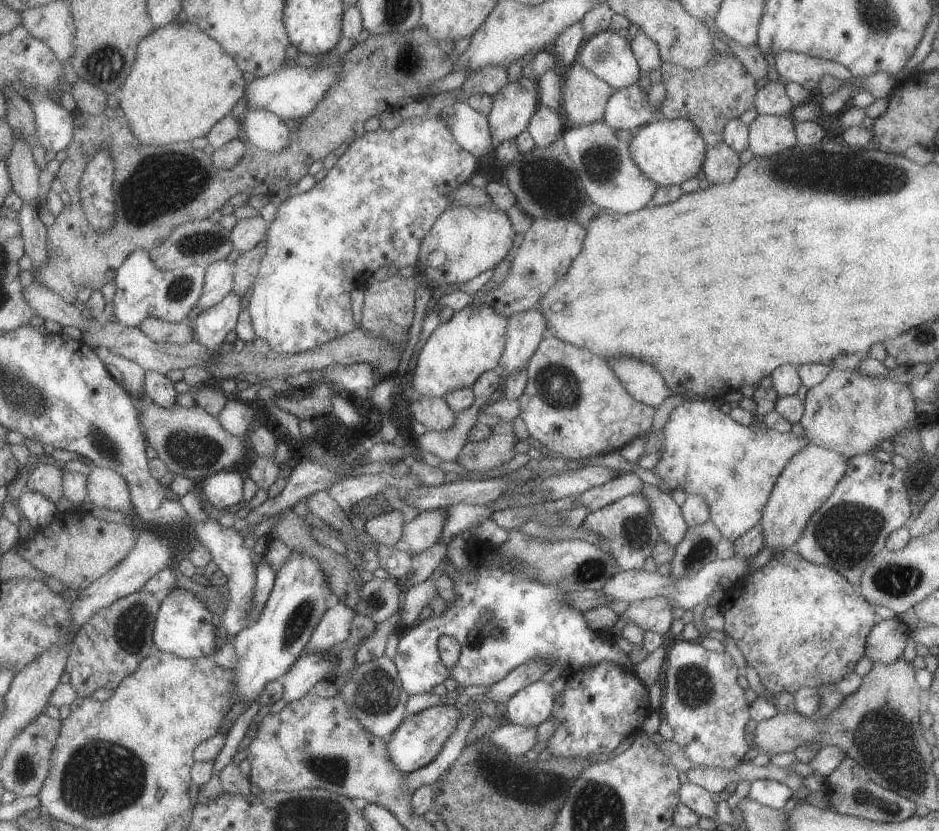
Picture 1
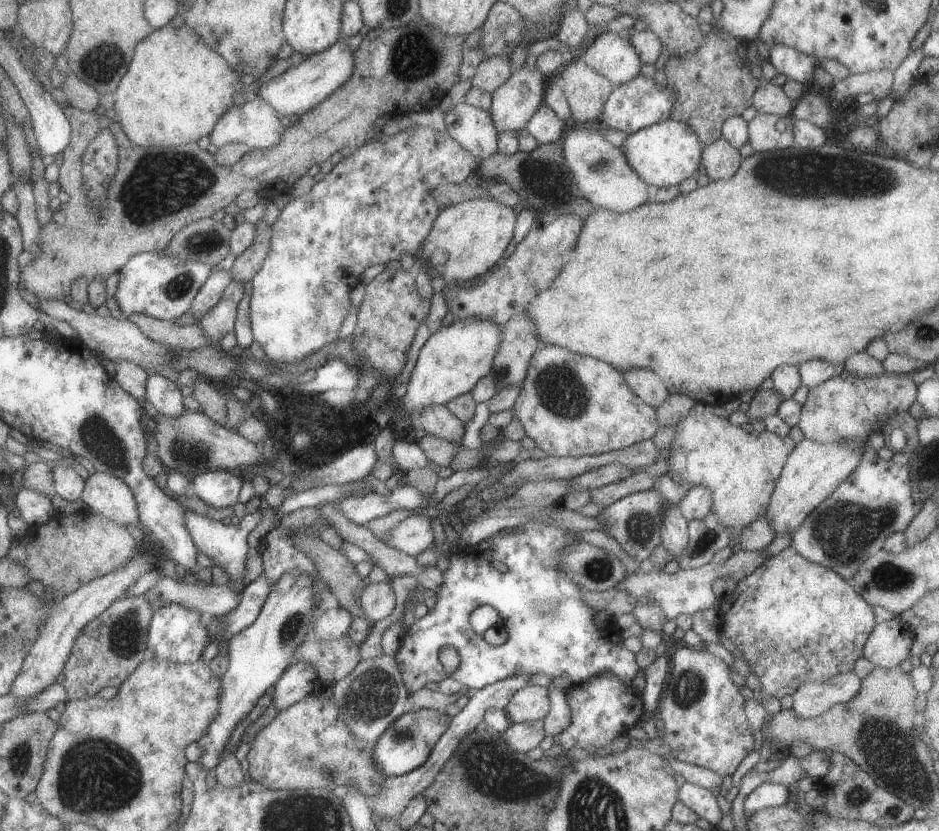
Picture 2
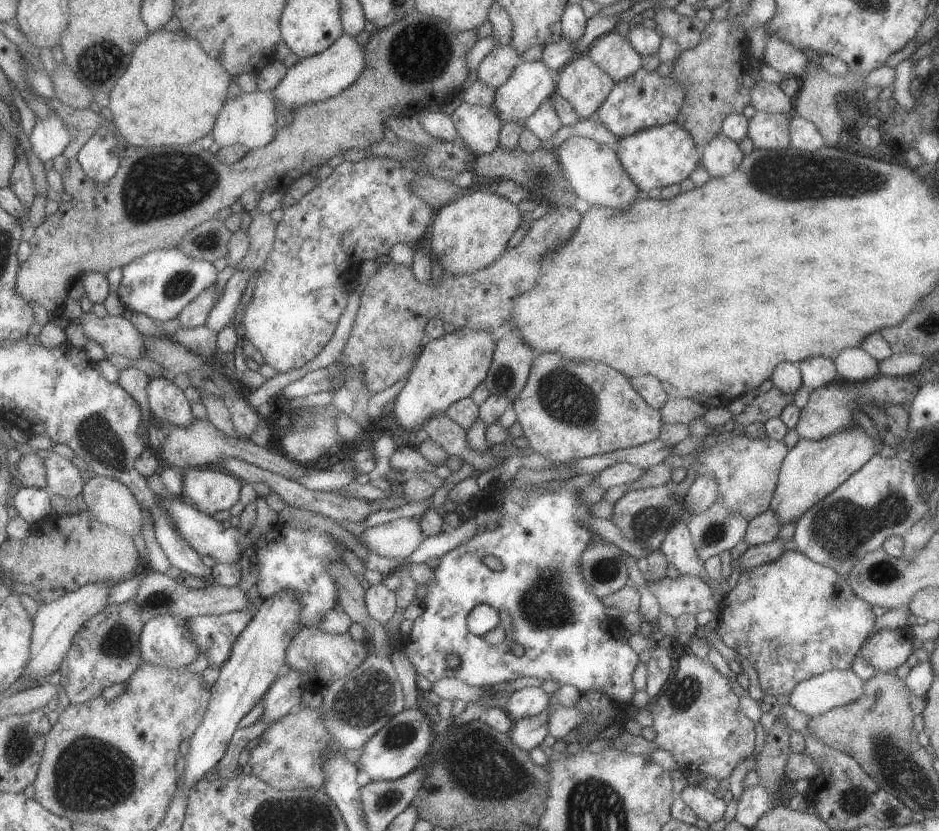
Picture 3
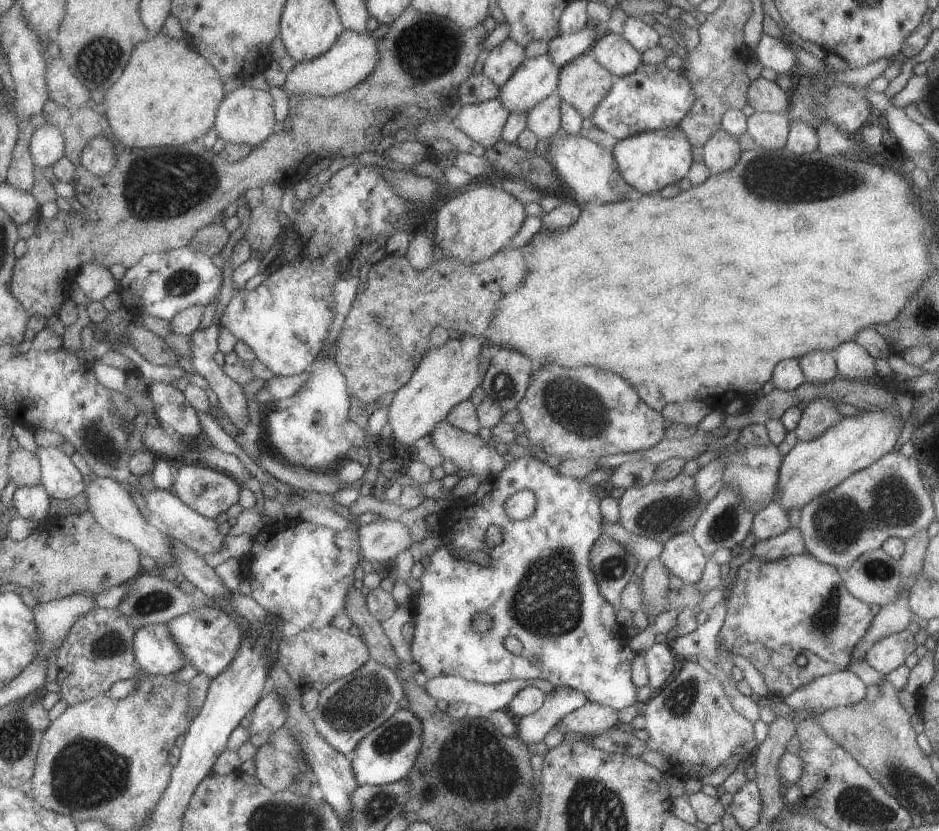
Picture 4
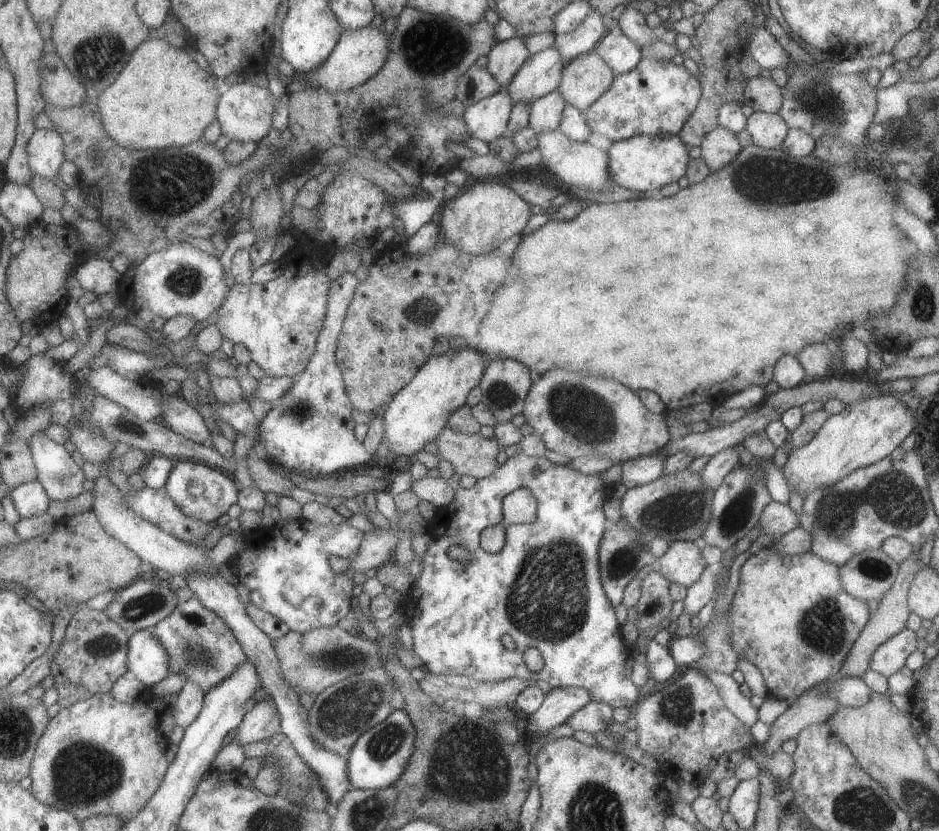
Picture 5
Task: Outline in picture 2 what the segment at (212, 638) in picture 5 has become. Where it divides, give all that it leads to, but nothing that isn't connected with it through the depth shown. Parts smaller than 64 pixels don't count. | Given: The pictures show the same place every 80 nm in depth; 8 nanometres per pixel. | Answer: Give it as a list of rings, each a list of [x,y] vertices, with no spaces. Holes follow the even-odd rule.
[[[260,573],[257,578],[246,584],[243,590],[241,590],[240,605],[225,618],[219,618],[217,627],[208,626],[212,638],[215,635],[224,638],[224,648],[220,654],[228,652],[229,642],[233,635],[240,633],[241,629],[251,626],[256,621],[269,591],[270,582],[263,573]],[[225,625],[228,626],[227,629],[224,628]]]

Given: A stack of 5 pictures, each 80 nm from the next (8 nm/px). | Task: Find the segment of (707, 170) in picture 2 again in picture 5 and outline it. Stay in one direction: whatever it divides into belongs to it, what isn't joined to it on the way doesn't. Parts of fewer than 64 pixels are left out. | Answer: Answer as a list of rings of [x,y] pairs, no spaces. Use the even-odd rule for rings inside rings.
[[[720,125],[709,130],[701,140],[700,158],[707,164],[709,171],[719,170],[742,150],[737,136]]]

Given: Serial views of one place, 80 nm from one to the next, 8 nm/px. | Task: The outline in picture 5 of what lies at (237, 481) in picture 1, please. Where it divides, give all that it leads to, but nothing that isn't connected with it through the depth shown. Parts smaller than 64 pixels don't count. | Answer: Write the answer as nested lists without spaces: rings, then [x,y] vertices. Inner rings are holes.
[[[193,460],[179,461],[175,464],[165,490],[185,514],[203,522],[221,518],[233,504],[238,504],[240,498],[240,486],[231,474]]]

